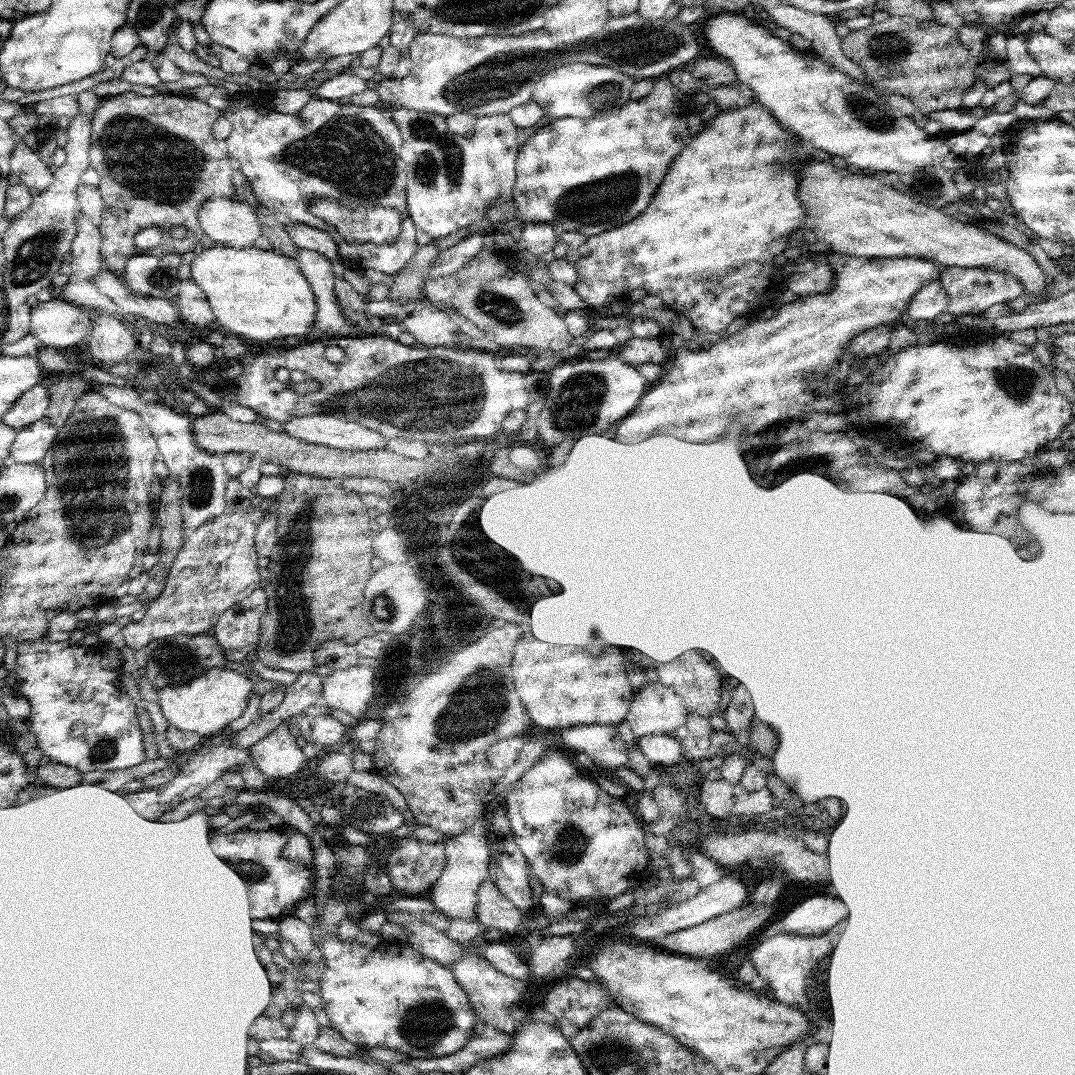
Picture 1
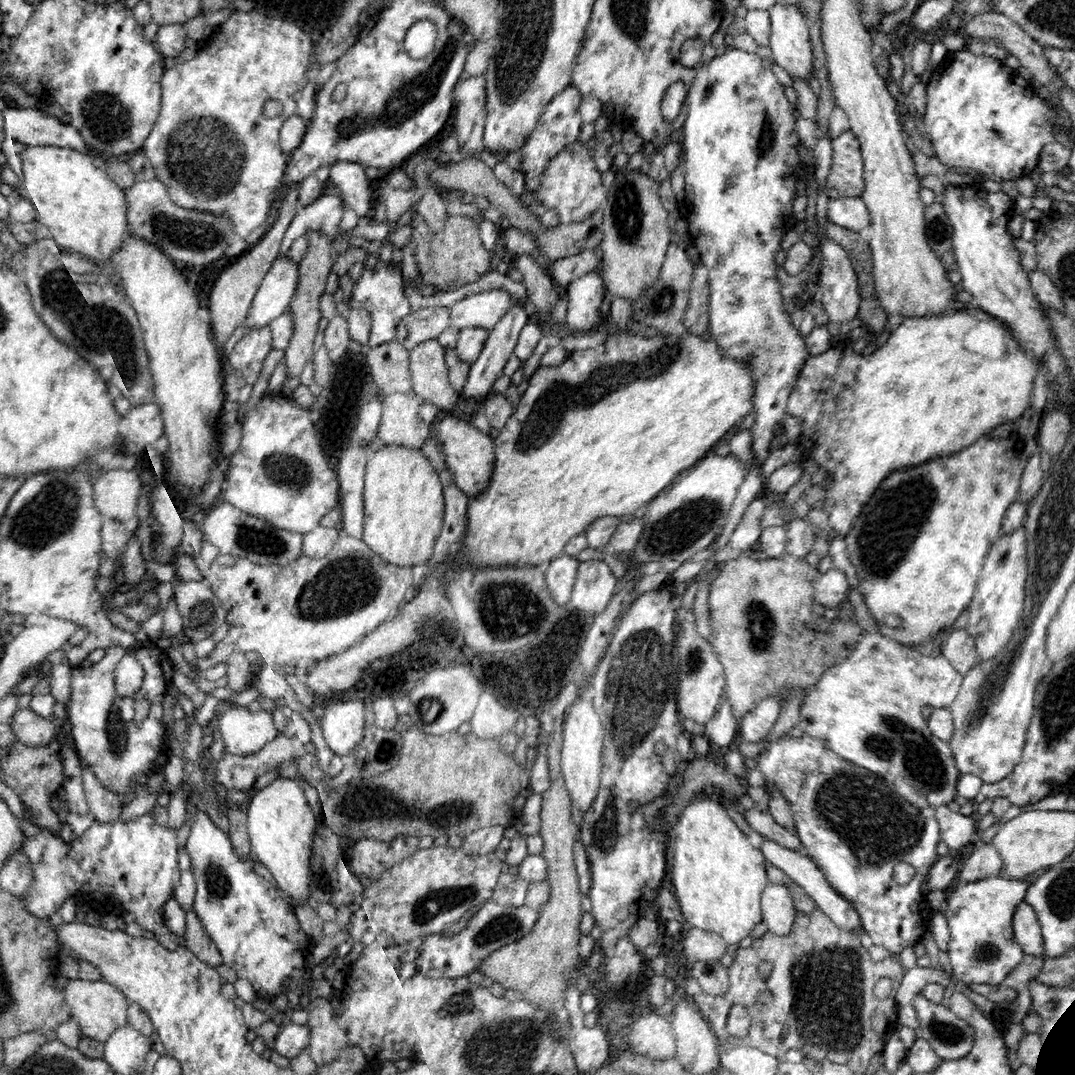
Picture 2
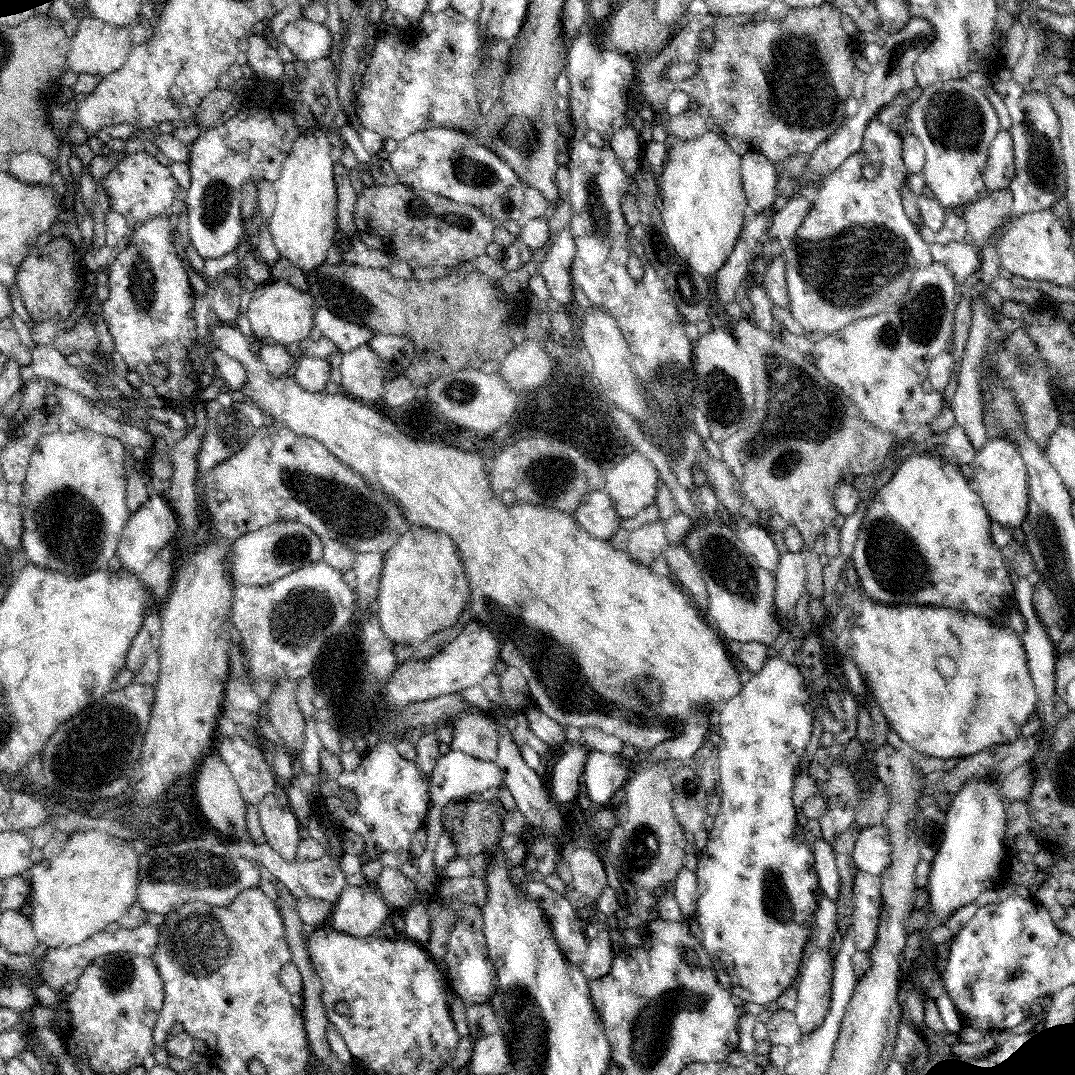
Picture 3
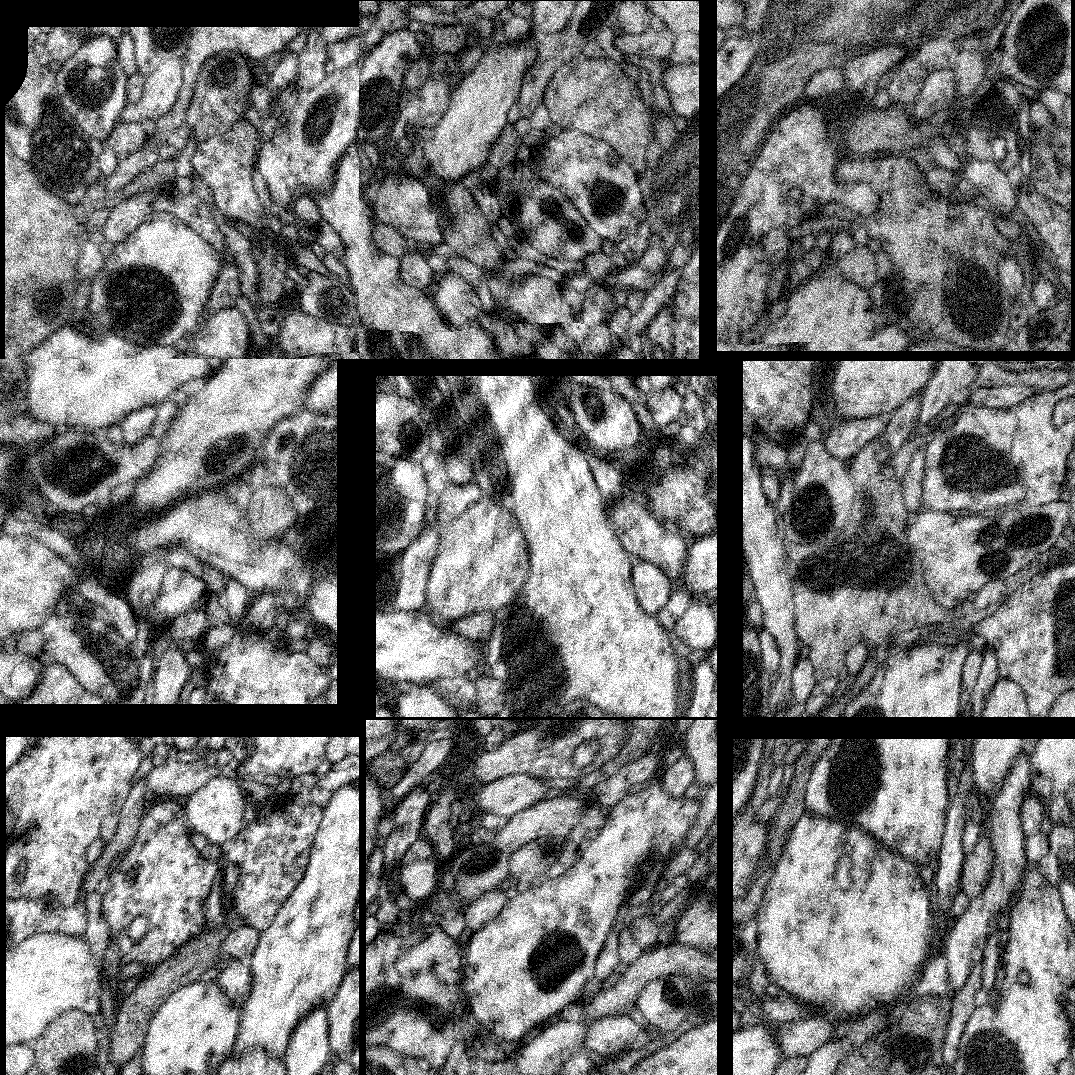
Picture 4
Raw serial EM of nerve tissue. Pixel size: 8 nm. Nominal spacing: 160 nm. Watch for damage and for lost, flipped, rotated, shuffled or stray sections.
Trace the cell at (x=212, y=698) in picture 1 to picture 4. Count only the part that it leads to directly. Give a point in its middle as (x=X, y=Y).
(x=476, y=114)

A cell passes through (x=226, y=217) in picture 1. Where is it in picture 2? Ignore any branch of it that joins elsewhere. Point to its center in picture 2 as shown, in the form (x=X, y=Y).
(x=778, y=910)

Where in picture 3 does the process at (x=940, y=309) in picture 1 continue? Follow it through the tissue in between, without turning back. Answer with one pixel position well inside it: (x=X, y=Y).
(x=871, y=852)

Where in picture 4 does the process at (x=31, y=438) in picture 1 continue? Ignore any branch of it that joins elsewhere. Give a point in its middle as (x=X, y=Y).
(x=687, y=49)

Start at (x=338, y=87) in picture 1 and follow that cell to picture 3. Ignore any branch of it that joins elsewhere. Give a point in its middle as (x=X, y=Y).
(x=960, y=258)

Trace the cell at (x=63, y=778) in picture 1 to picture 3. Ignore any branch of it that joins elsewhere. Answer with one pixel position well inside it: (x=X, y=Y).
(x=212, y=108)

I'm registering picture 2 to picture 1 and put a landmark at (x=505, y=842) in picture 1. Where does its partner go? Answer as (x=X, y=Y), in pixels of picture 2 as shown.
(x=239, y=521)

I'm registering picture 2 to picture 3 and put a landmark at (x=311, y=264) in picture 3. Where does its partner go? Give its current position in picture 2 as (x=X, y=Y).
(x=292, y=806)

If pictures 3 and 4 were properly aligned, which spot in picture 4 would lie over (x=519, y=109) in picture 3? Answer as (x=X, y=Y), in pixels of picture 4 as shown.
(x=684, y=173)

